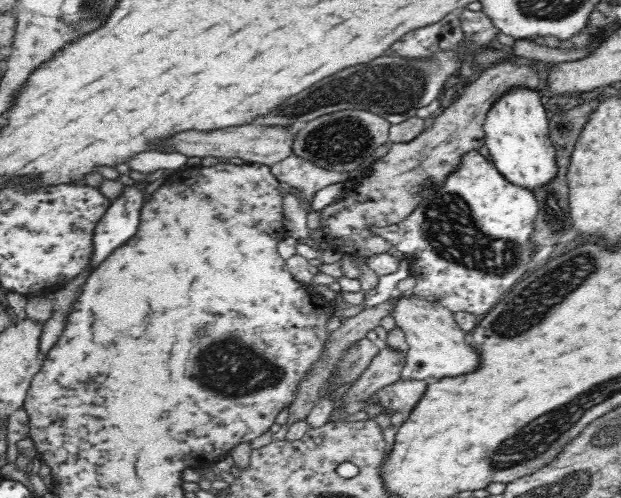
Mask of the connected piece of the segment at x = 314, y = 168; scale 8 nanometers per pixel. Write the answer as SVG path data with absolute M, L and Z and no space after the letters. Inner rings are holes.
M296 154L271 166L271 171L279 182L288 182L291 187L302 189L309 202L318 190L349 178L348 171L324 168Z

